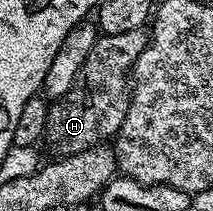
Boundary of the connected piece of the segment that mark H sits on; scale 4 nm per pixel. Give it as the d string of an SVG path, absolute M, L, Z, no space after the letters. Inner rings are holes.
M144 29L118 32L115 36L101 34L97 37L95 48L91 48L81 69L79 85L50 105L43 142L54 150L54 155L87 152L87 148L116 139L127 116L133 65L135 60L139 60L146 41Z

